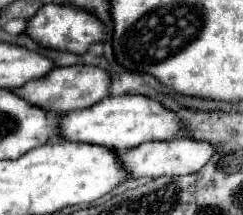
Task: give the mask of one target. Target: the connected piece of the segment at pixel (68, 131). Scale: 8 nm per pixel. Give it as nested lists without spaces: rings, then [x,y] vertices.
[[[141,94],[109,96],[91,108],[63,114],[61,122],[61,136],[65,140],[101,144],[115,152],[125,152],[143,142],[173,140],[179,134],[181,134],[181,120],[177,118],[177,114],[167,110],[159,100]]]

